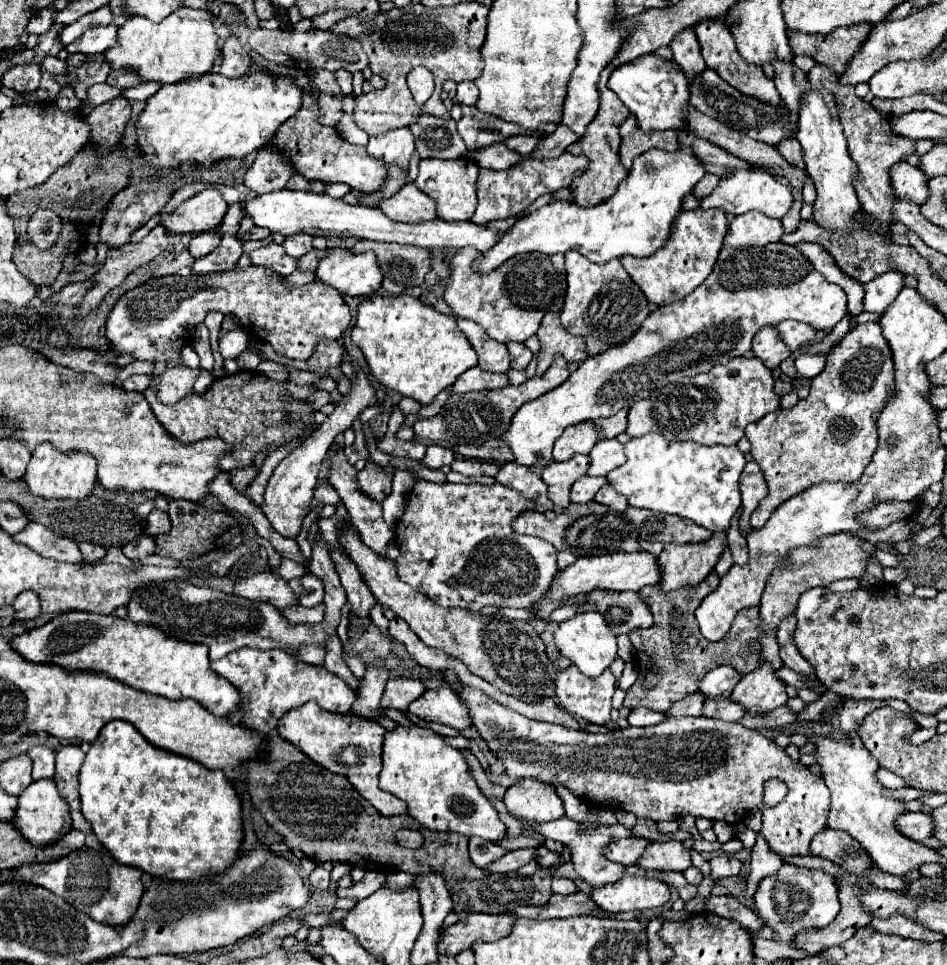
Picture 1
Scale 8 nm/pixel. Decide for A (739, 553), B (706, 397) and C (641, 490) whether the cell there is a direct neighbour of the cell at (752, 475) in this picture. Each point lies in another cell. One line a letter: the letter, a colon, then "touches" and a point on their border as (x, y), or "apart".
A: touches (739, 526)
B: apart
C: touches (739, 487)

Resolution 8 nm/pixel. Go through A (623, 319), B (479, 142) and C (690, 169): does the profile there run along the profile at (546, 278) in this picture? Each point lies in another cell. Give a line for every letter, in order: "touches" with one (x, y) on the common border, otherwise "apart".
A: touches (565, 281)
B: apart
C: touches (509, 259)

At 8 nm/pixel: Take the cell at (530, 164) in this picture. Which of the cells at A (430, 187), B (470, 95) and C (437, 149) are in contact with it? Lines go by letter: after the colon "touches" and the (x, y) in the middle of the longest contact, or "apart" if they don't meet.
A: touches (475, 193)
B: apart
C: apart

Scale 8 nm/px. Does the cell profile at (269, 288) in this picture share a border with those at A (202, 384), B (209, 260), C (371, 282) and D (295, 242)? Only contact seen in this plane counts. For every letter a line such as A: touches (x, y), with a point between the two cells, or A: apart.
A: touches (195, 379)
B: touches (213, 272)
C: touches (330, 286)
D: apart

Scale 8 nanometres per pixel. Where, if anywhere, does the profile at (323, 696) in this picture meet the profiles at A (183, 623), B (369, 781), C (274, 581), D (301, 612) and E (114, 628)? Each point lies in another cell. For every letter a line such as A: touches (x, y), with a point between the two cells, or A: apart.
A: touches (253, 647)
B: touches (304, 704)
C: apart
D: apart
E: touches (227, 680)

